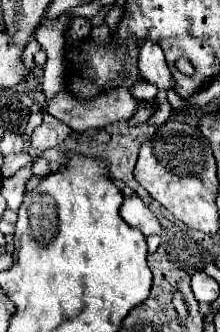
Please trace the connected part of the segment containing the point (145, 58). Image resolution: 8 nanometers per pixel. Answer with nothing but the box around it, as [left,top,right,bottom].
[138,41,174,89]

